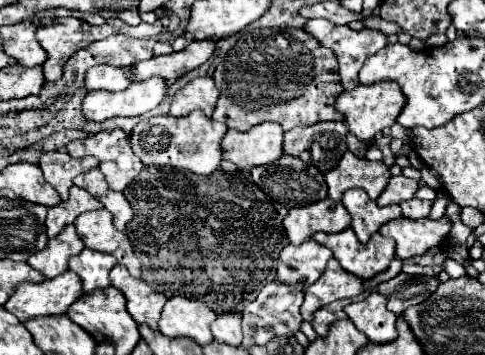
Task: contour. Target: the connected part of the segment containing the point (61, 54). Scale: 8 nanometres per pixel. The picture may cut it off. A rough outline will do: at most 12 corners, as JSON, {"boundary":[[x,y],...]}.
{"boundary":[[42,16],[36,28],[48,52],[46,82],[60,80],[74,52],[112,34],[134,36],[118,18],[92,26],[78,18]]}

